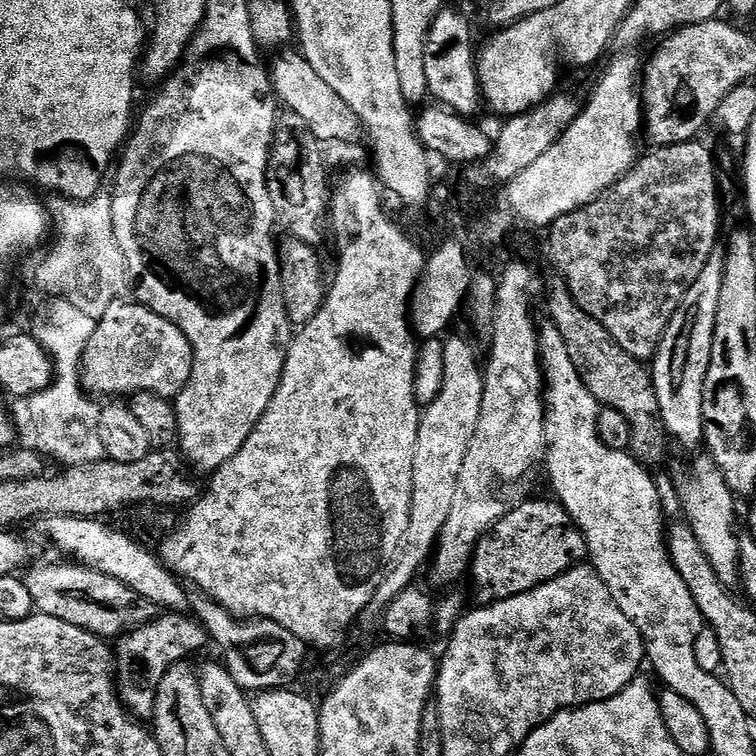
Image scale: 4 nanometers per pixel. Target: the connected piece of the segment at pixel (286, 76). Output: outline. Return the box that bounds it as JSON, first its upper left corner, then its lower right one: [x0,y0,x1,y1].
[270,50,362,144]

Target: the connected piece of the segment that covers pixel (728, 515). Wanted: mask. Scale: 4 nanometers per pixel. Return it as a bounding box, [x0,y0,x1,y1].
[677,454,740,586]

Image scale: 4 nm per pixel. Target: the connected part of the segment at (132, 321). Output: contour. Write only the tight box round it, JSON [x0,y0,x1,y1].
[80,298,192,398]

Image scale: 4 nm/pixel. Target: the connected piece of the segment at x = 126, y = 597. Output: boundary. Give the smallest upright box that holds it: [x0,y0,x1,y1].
[23,563,156,638]

